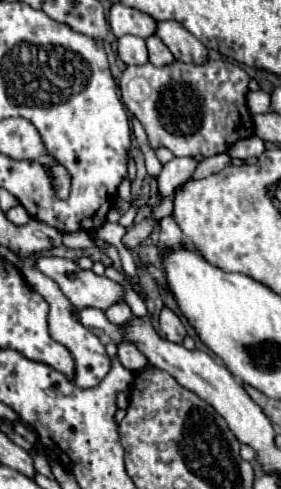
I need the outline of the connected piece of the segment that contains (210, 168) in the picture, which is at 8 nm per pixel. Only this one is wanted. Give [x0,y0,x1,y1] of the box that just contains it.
[192,154,232,178]

